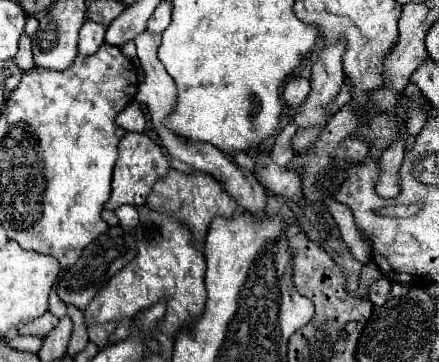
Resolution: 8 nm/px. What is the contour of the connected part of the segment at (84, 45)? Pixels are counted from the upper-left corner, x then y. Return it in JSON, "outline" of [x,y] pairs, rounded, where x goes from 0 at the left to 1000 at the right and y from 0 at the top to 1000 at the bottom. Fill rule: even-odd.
{"outline":[[[198,58],[180,86],[180,141],[221,141],[239,113],[239,75],[212,58]]]}

